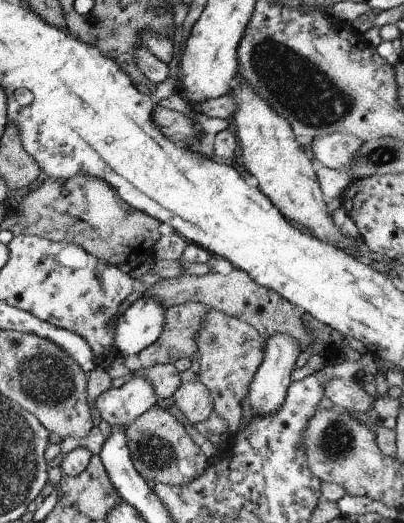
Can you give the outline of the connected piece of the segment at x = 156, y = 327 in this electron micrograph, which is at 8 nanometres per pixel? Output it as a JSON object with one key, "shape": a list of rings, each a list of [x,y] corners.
{"shape":[[[141,296],[115,319],[114,353],[123,358],[136,355],[154,343],[163,330],[164,307],[152,296]]]}

